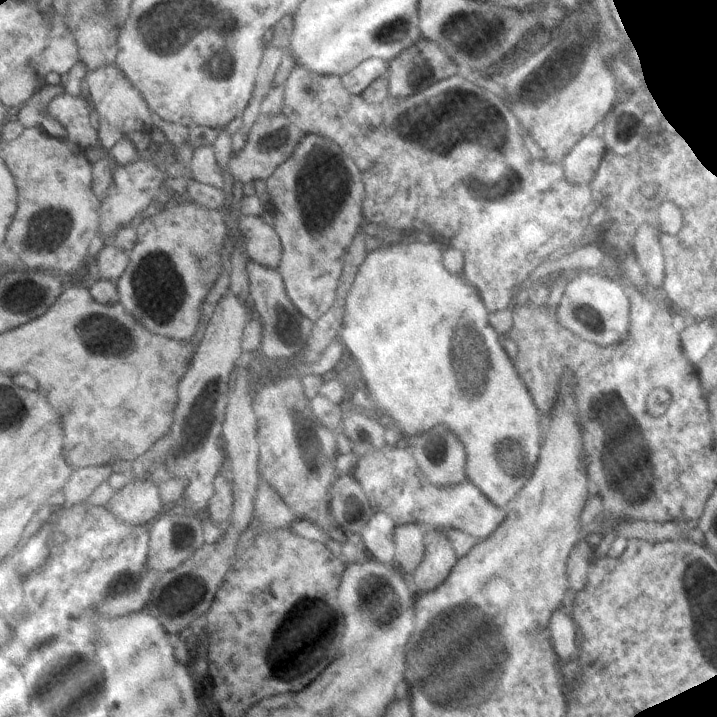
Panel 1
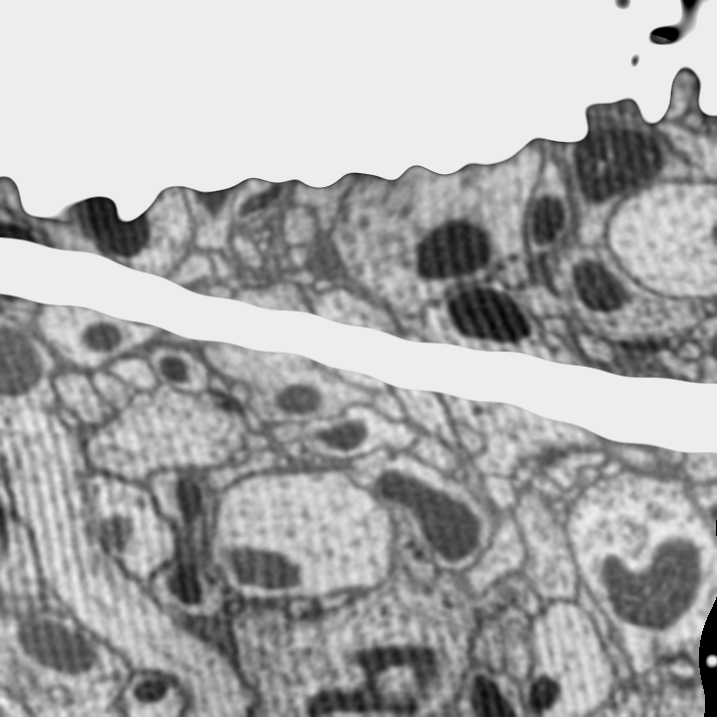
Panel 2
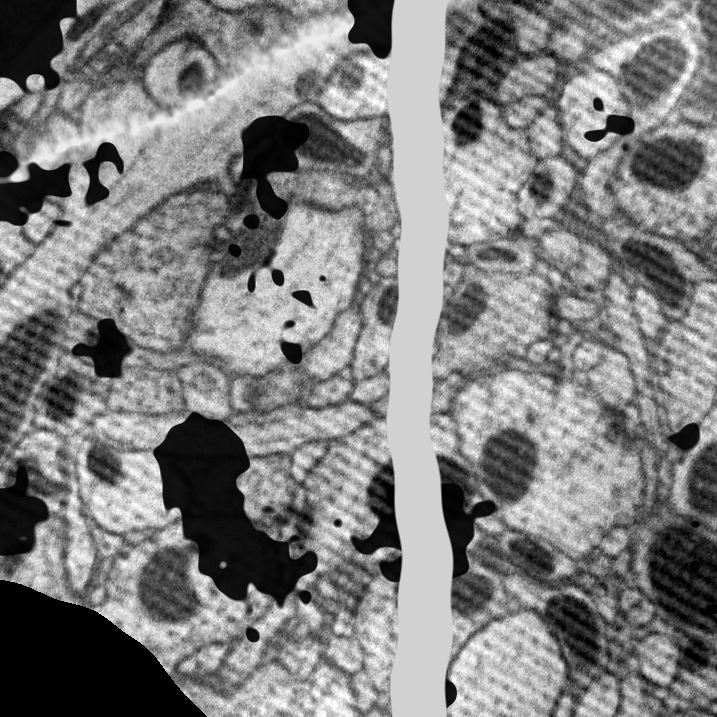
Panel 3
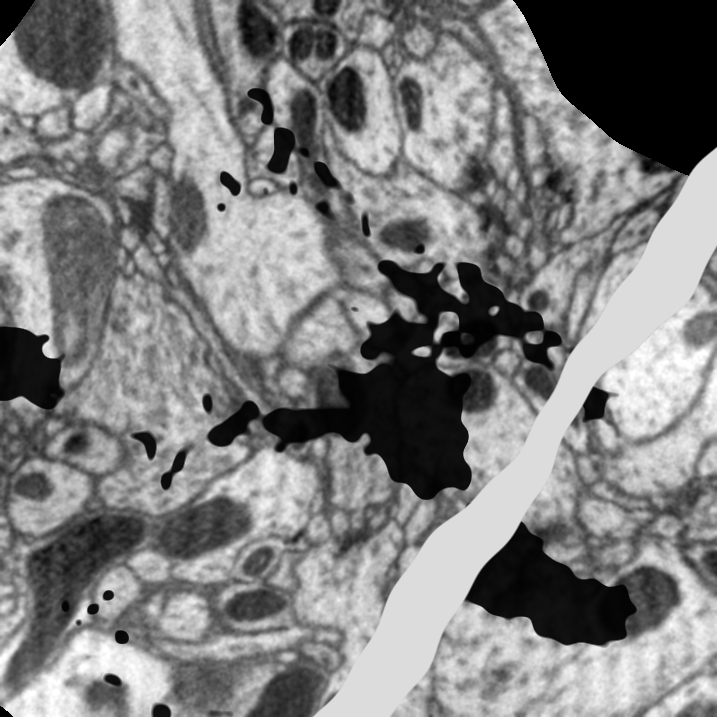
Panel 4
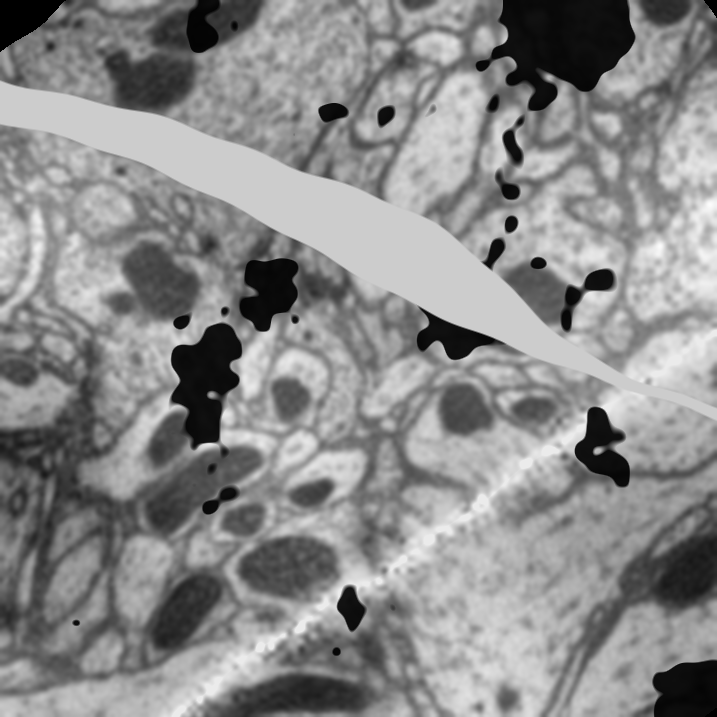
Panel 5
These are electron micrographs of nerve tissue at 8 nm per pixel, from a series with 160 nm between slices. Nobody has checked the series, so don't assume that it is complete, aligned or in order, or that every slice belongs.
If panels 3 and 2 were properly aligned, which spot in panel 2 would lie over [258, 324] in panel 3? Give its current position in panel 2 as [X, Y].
[381, 544]

